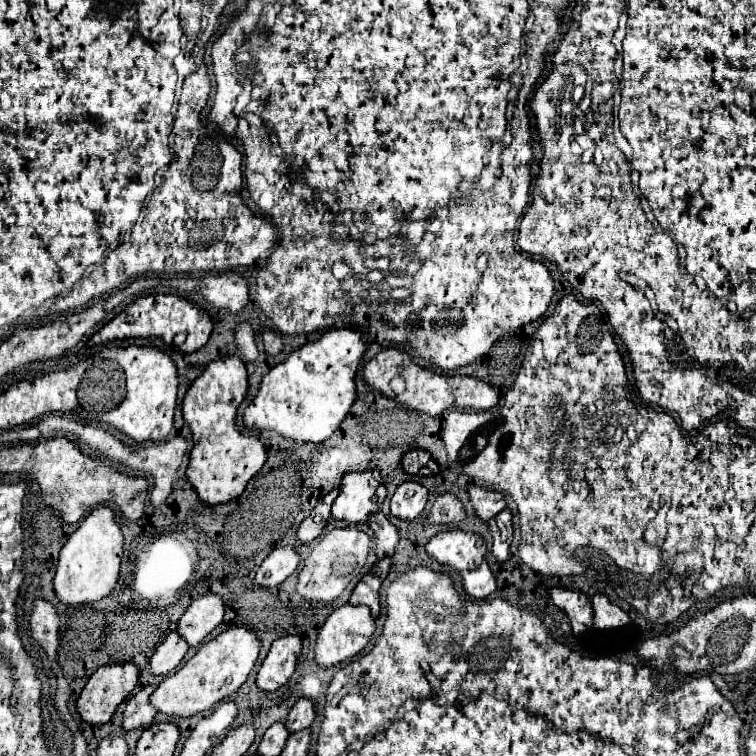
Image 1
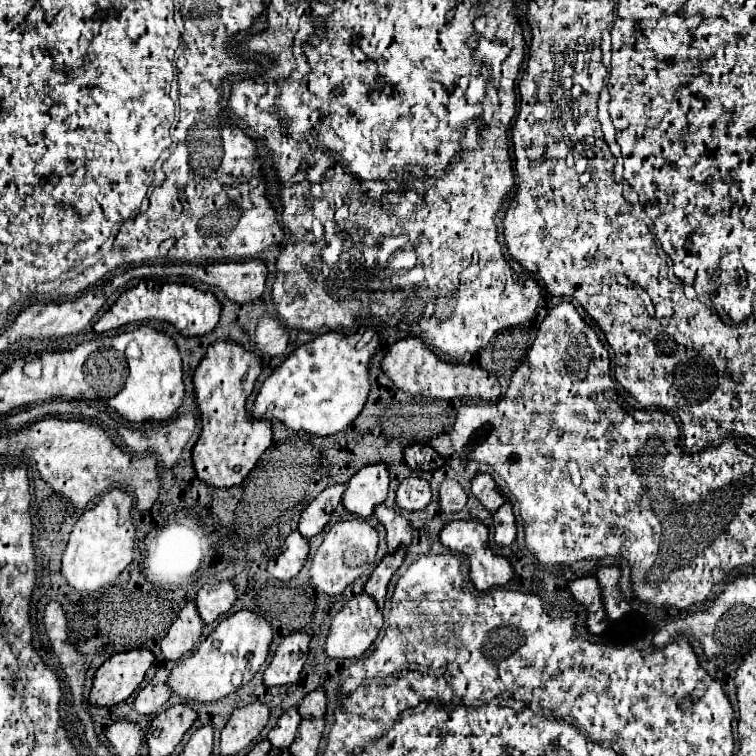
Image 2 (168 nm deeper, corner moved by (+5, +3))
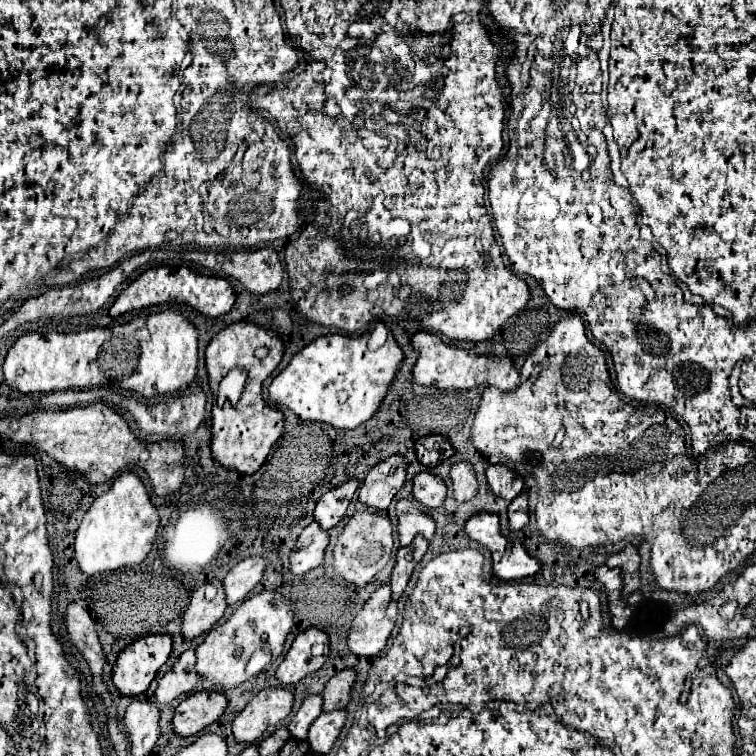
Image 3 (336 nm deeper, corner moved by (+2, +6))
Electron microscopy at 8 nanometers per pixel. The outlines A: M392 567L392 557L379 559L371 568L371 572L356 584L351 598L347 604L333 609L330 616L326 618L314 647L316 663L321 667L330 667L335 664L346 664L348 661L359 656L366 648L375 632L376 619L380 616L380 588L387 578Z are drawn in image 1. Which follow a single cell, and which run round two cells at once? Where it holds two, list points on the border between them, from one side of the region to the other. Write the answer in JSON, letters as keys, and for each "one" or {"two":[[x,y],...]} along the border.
{"A":{"two":[[348,603],[366,605],[370,610],[370,614],[375,619]]}}

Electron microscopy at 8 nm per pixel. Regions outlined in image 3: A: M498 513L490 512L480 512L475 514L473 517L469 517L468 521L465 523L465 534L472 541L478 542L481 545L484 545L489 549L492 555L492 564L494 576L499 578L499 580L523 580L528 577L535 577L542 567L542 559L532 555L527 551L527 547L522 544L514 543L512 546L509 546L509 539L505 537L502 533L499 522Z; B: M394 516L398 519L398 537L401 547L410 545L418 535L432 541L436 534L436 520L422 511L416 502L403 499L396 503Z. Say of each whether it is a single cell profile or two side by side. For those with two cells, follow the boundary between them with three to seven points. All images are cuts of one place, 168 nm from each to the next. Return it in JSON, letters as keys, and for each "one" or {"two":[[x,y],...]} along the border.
{"A":"one","B":"one"}

